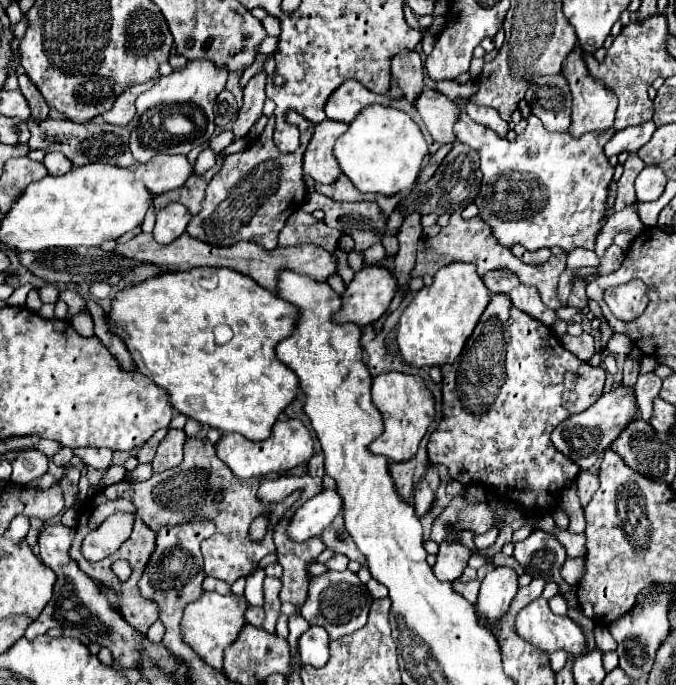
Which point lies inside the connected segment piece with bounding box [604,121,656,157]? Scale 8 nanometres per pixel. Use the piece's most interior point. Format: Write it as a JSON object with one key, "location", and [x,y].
{"location":[632,138]}

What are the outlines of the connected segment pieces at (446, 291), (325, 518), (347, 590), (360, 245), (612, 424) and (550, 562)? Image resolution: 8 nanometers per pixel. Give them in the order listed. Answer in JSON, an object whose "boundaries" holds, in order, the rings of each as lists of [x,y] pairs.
{"boundaries":[[[[462,261],[444,265],[434,275],[434,283],[430,287],[422,287],[400,315],[396,341],[402,359],[418,369],[454,363],[488,303],[490,293],[482,277],[476,273],[476,265]]],[[[324,489],[316,497],[308,499],[292,517],[288,535],[292,541],[306,541],[318,537],[342,511],[344,501],[336,489]]],[[[348,569],[342,573],[326,571],[310,581],[308,601],[304,603],[304,609],[300,609],[300,613],[310,625],[324,625],[324,629],[328,629],[328,635],[332,639],[340,639],[344,635],[358,631],[366,623],[370,605],[372,605],[372,595],[366,589],[366,585],[360,583],[356,573]]],[[[308,193],[302,211],[312,213],[314,209],[322,209],[326,213],[324,221],[330,227],[350,235],[354,239],[354,249],[364,251],[370,245],[378,243],[384,237],[386,219],[380,215],[380,209],[374,201],[332,201],[320,193]]],[[[622,385],[622,387],[612,389],[610,393],[604,393],[586,411],[568,417],[558,429],[554,429],[552,443],[556,445],[556,449],[560,449],[560,453],[564,453],[572,461],[576,461],[582,469],[590,469],[604,455],[604,449],[608,449],[612,445],[612,441],[616,441],[616,437],[620,437],[620,433],[632,421],[638,419],[638,415],[640,415],[640,411],[638,411],[638,401],[636,401],[634,389]]],[[[532,531],[524,541],[514,545],[512,557],[522,565],[528,575],[540,577],[546,583],[562,583],[560,569],[564,565],[566,553],[552,533]]]]}

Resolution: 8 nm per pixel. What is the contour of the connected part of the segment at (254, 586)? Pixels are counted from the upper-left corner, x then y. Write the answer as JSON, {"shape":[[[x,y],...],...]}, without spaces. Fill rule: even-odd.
{"shape":[[[263,570],[254,571],[246,577],[245,597],[253,606],[262,607],[264,605],[263,580],[265,572]]]}

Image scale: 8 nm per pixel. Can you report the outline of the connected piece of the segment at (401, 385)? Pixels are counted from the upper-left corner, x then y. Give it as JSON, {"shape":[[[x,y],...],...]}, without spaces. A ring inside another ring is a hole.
{"shape":[[[382,373],[372,383],[372,401],[376,409],[384,417],[384,433],[380,439],[370,443],[370,451],[376,455],[384,455],[392,461],[408,461],[416,455],[422,437],[426,435],[428,427],[434,423],[436,417],[436,403],[434,395],[426,387],[424,379],[418,375],[404,375],[404,373]]]}

